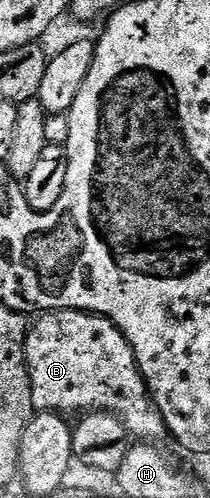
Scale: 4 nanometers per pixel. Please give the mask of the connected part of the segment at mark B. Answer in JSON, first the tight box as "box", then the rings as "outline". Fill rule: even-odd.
{"box":[26,308,167,442],"outline":[[[63,308],[42,312],[38,321],[29,325],[26,333],[26,369],[32,386],[32,402],[35,413],[54,412],[69,414],[78,412],[113,412],[124,422],[127,433],[138,442],[162,442],[167,439],[166,423],[154,404],[146,379],[138,368],[133,346],[124,334],[108,318],[95,312],[77,312]]]}

